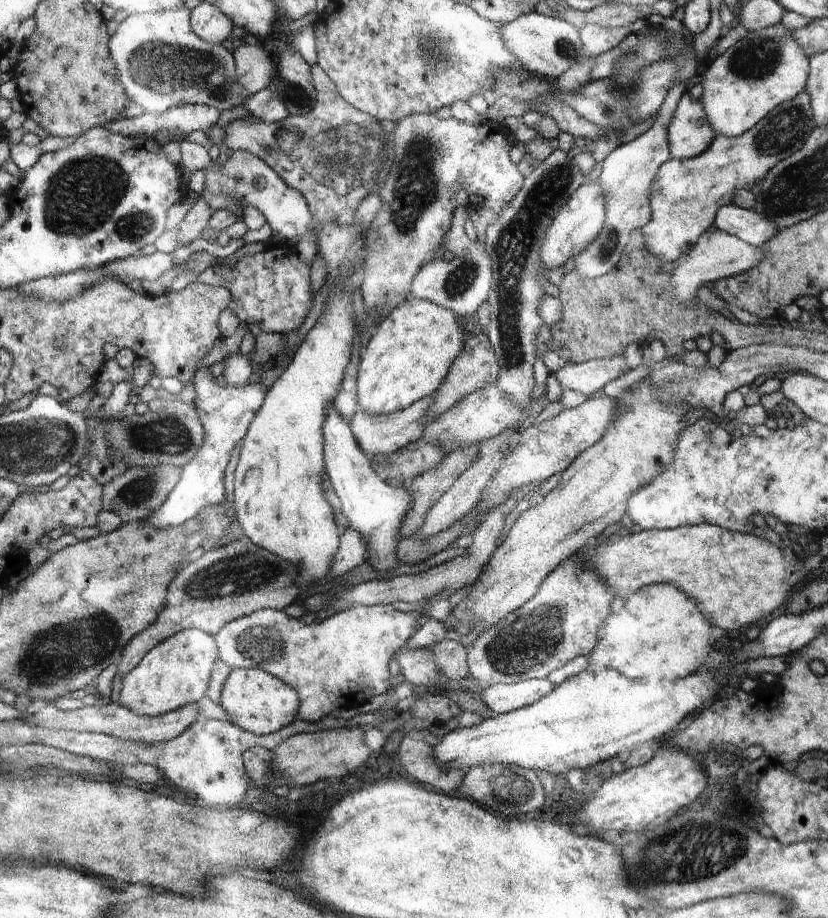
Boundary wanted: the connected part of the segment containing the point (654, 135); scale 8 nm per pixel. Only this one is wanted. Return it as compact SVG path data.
M676 80L671 90L668 90L662 108L655 116L652 126L628 144L619 145L608 153L602 160L602 170L597 182L602 188L606 200L606 218L604 230L596 236L596 240L588 245L586 250L574 257L574 271L580 278L596 278L604 276L617 265L622 256L633 230L641 229L650 222L652 210L649 204L649 193L658 168L667 160L672 159L670 146L668 146L668 128L674 118L674 112L682 95L686 93L684 80Z

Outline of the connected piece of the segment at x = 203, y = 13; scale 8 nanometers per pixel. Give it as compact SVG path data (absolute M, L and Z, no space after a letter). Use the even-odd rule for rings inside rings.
M206 1L193 10L192 24L196 34L212 44L229 44L236 25L219 6Z

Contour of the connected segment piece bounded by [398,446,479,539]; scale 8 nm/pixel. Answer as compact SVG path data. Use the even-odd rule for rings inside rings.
M479 446L458 448L458 450L450 452L448 456L444 456L436 468L422 472L420 476L416 476L416 478L410 482L408 485L408 492L412 494L412 505L410 506L410 510L406 512L404 520L402 520L402 526L400 526L400 532L398 532L399 539L411 537L412 535L415 535L420 528L422 528L422 524L424 524L424 520L426 520L426 512L432 508L433 504L436 504L437 500L442 498L443 494L446 494L446 491L449 488L452 488L452 484L456 482L459 474L462 474L462 472L464 472L464 470L466 470L474 460L476 460L478 450Z

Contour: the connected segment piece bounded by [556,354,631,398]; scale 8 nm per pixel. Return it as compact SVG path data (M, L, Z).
M614 354L596 361L566 362L556 375L563 390L582 392L589 398L602 393L610 382L623 380L624 374L630 370L624 354Z

